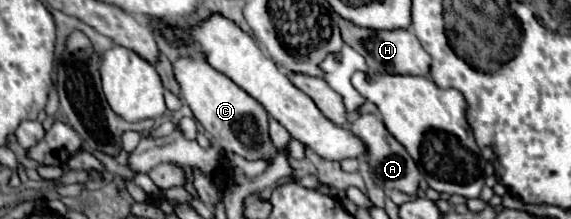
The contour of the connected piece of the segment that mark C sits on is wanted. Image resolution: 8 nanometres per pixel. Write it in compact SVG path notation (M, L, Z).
M205 56L179 58L177 62L173 62L173 68L175 68L175 78L181 86L181 98L185 98L185 102L193 110L195 120L201 122L207 134L223 150L235 152L245 160L273 162L277 158L279 150L271 142L271 136L269 136L267 110L253 96L249 96L243 88L239 88L225 74L211 68L205 62Z

